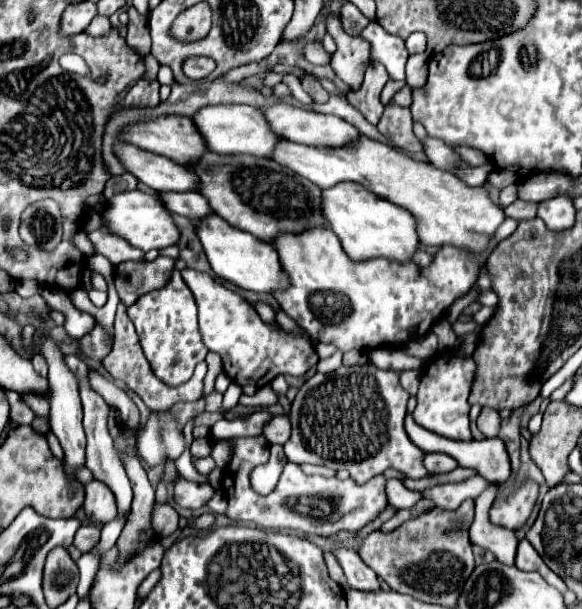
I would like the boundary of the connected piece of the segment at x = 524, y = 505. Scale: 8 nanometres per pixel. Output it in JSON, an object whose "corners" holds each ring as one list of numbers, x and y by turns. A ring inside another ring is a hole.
{"corners":[[525,482,511,496,497,498,491,506,489,518,491,518,493,524,501,524,509,530,517,530,529,518,535,500,537,500,537,484,535,482]]}

